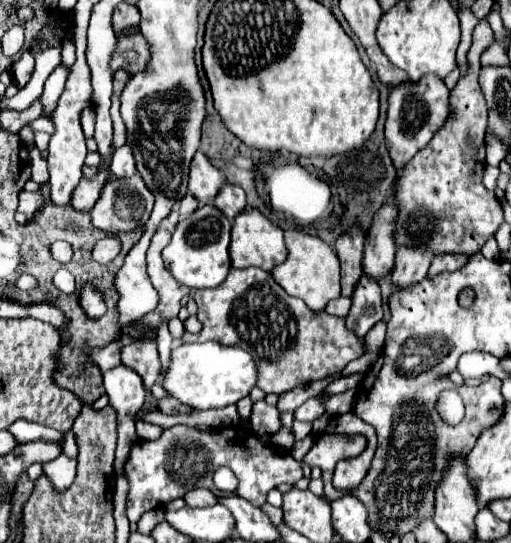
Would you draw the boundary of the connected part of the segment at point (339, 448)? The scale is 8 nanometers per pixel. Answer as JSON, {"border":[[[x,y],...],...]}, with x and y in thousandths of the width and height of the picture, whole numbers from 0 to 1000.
{"border":[[[632,803],[616,810],[609,829],[597,836],[593,851],[601,858],[624,858],[632,866],[632,888],[636,888],[636,917],[640,921],[659,921],[675,906],[656,902],[648,891],[652,880],[652,862],[663,847],[675,847],[683,840],[706,836],[714,825],[714,810],[706,803],[695,807],[667,807],[667,803]]]}

